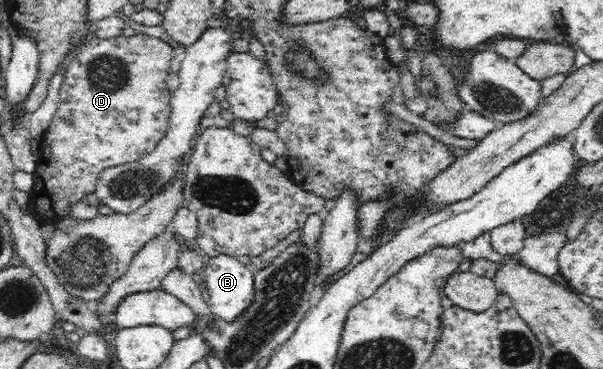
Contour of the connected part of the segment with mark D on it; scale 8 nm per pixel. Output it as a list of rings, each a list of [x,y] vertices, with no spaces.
[[[135,34],[135,36],[117,36],[113,39],[101,39],[91,38],[89,42],[85,42],[83,46],[79,46],[79,50],[74,52],[70,59],[63,67],[63,80],[60,84],[59,94],[60,102],[57,110],[53,115],[52,122],[49,124],[47,131],[45,132],[42,144],[38,151],[37,161],[38,166],[35,172],[33,172],[33,178],[35,178],[35,184],[31,188],[31,192],[28,193],[29,201],[28,207],[24,210],[25,216],[33,216],[37,220],[38,224],[45,224],[45,222],[56,222],[60,219],[69,218],[69,209],[79,201],[83,201],[87,193],[94,193],[97,177],[104,168],[114,167],[120,164],[127,164],[141,160],[143,156],[147,156],[150,152],[153,152],[157,144],[163,140],[166,136],[168,127],[170,126],[170,114],[171,105],[169,96],[172,93],[167,86],[166,78],[170,74],[170,62],[173,59],[173,49],[171,45],[163,42],[154,37],[149,37],[143,34]]]

